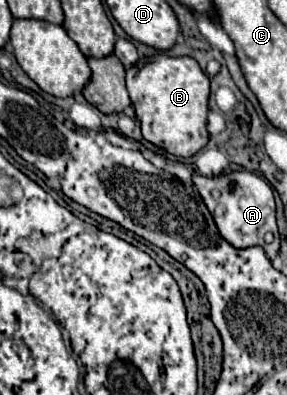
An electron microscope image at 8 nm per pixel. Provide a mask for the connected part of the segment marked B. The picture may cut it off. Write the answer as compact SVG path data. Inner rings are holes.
M160 54L144 66L132 66L126 70L126 90L130 94L136 118L140 120L142 136L148 142L182 158L194 156L206 146L210 82L194 58L168 58L166 54Z

